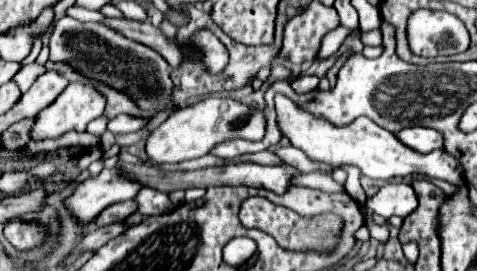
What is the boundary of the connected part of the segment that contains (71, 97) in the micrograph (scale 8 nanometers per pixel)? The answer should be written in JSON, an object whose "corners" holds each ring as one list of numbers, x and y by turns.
{"corners":[[73,82,51,106,41,110,37,126,33,126,33,138,57,138,69,130,85,132,87,124,103,114,105,104,105,96,91,84]]}

